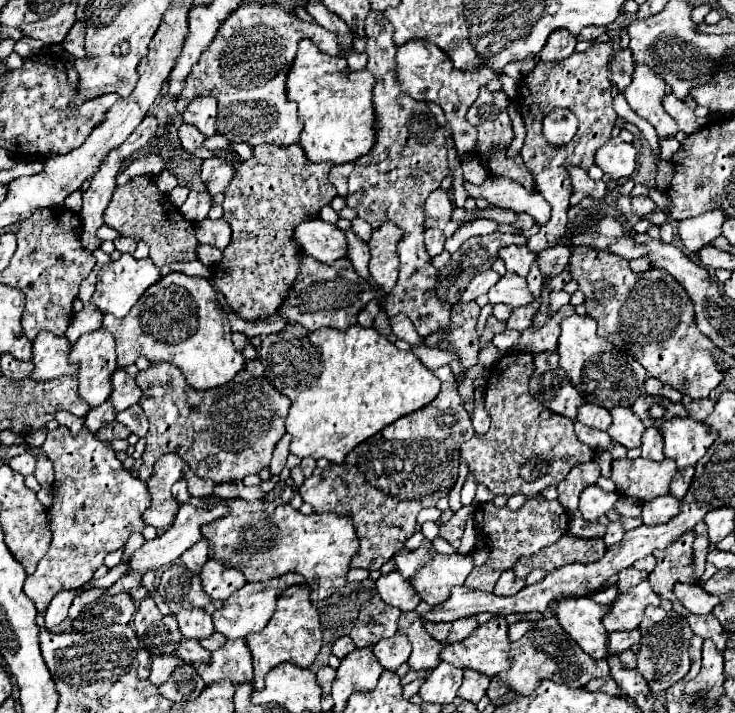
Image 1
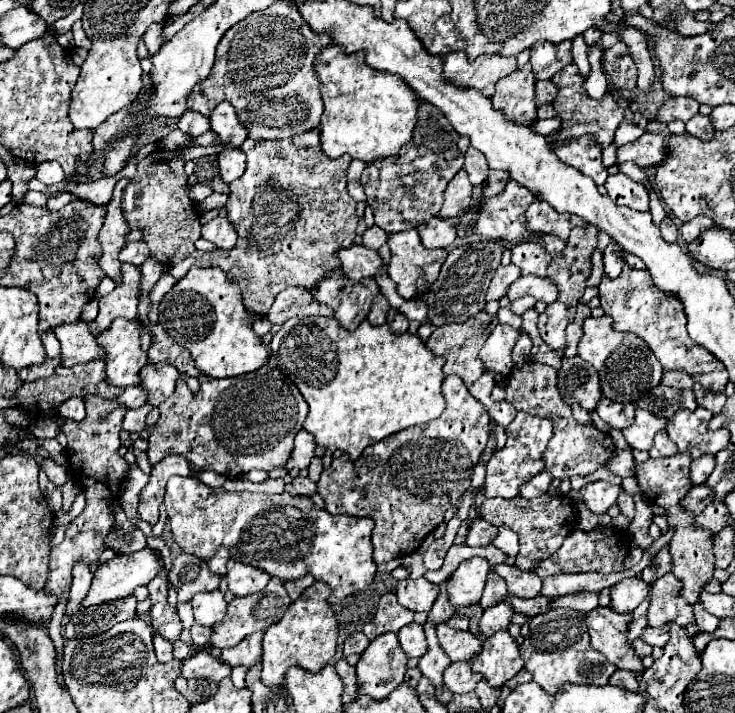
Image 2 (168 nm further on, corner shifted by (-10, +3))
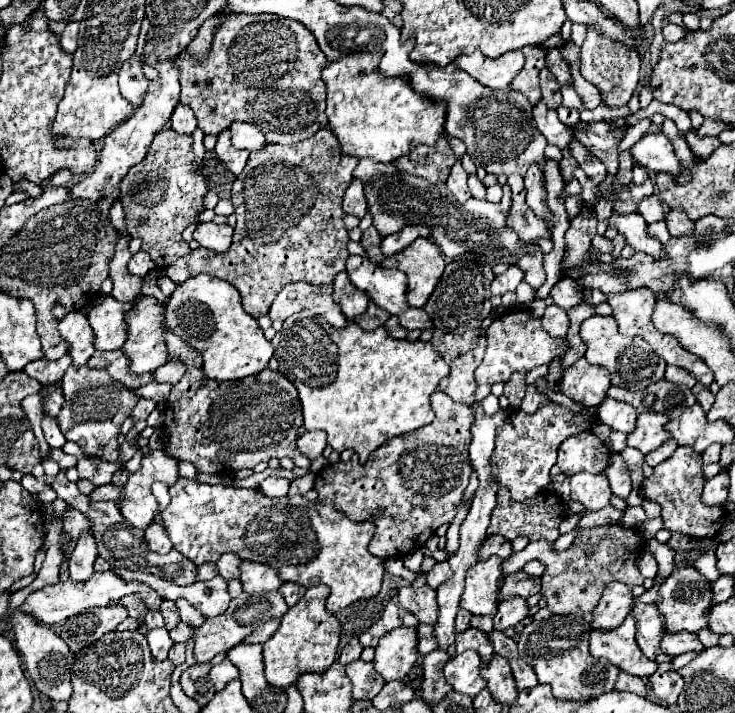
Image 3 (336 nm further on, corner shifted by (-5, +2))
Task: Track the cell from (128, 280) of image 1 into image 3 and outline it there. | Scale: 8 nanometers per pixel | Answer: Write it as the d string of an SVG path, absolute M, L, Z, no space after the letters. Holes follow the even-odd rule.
M103 296L101 304L89 312L89 324L95 334L97 350L119 350L127 340L125 312L133 304L117 302L111 296Z

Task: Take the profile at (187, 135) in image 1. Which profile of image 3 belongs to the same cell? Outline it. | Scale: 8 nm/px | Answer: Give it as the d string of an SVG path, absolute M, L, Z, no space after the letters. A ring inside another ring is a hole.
M177 104L171 116L171 128L179 134L191 134L197 128L197 118L195 112L191 112L191 108L187 108L185 104Z

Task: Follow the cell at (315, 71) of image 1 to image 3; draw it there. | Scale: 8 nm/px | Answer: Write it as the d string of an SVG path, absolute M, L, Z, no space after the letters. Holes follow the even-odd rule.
M359 52L347 54L339 60L331 62L323 70L323 80L327 84L327 118L329 128L335 132L343 154L351 154L357 158L371 156L377 162L393 162L399 156L409 154L419 144L435 144L443 136L445 124L445 108L443 104L435 104L435 100L427 100L427 96L419 96L403 76L383 76L379 72L379 60L383 52Z

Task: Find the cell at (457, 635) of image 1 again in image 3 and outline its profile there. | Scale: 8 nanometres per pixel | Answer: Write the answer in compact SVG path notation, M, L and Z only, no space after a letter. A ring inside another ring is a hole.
M521 596L507 598L499 604L499 612L493 618L493 630L507 630L529 616L527 600Z

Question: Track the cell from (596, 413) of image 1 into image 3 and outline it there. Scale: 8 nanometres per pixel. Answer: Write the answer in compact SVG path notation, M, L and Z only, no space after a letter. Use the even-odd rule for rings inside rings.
M605 398L599 404L599 420L607 424L609 428L615 428L619 432L633 432L637 422L637 410L625 402L615 402L611 398Z

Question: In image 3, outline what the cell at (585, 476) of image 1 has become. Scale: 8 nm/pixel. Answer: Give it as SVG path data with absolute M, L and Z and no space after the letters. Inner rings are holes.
M625 448L623 452L621 452L621 456L625 458L625 462L629 464L629 468L631 468L631 480L633 480L633 488L639 488L641 484L643 484L643 454L639 452L639 450L635 450L635 448Z

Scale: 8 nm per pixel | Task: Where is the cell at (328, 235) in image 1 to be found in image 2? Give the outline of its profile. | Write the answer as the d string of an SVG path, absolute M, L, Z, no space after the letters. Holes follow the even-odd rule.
M352 243L350 247L340 249L338 257L342 261L344 275L348 275L350 279L356 279L356 281L366 279L366 277L374 277L382 265L378 251L368 249L362 243Z

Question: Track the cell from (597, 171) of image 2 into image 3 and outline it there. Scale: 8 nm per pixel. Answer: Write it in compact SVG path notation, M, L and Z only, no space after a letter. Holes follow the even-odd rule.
M543 100L533 108L533 120L549 144L555 144L559 148L569 146L569 142L573 138L573 130L567 124L559 122L557 112L549 110Z

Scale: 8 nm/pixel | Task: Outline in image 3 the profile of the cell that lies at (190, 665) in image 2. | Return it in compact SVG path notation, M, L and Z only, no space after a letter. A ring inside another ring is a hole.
M223 660L221 664L215 664L213 668L211 668L211 680L213 680L213 684L215 684L215 690L219 692L219 690L223 690L223 686L227 684L227 682L231 682L231 680L235 680L235 678L239 678L239 670L235 668L235 664L231 664L231 660Z

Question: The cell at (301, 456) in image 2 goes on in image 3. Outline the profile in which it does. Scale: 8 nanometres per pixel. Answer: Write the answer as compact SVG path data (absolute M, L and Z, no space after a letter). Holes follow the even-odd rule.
M311 430L305 432L299 440L297 440L297 448L303 456L307 456L309 460L315 460L323 454L323 448L327 446L327 434L323 430Z

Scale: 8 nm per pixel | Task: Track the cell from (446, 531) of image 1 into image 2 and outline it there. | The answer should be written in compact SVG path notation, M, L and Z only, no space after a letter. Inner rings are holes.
M474 519L468 525L468 535L466 535L466 545L470 547L480 547L480 545L490 545L492 539L496 537L496 527L486 523L484 519Z

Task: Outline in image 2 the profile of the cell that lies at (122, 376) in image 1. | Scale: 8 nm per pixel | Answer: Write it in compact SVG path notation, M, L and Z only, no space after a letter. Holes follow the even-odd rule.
M146 365L140 371L140 385L148 391L146 403L158 407L172 393L172 385L176 379L178 371L172 365Z

